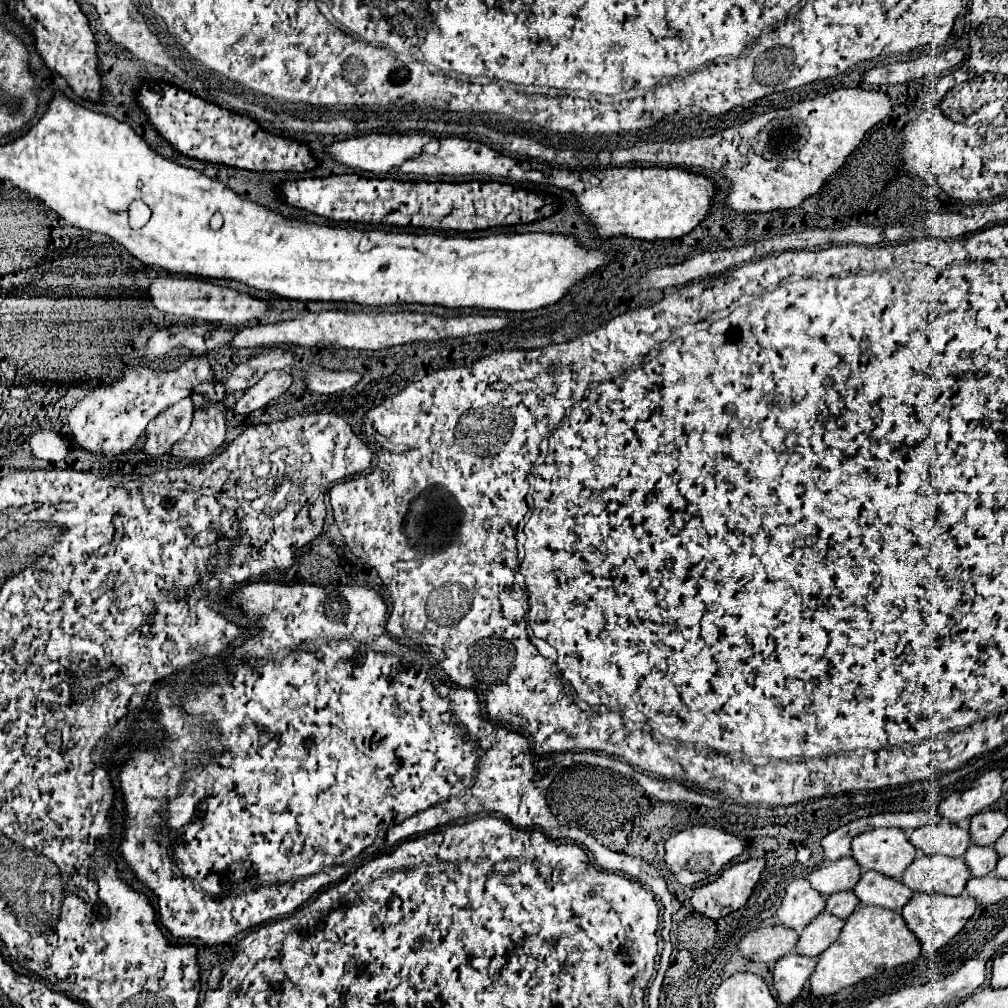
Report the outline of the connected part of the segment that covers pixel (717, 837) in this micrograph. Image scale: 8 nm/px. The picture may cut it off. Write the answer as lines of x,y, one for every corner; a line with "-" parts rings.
692,826
666,840
666,858
664,860
670,868
670,872
674,874
674,878
678,880
678,884
694,886
694,884
722,872
728,862
732,862
736,856
742,854
742,850
744,850
744,846
734,834
728,834
718,828
708,828
708,826

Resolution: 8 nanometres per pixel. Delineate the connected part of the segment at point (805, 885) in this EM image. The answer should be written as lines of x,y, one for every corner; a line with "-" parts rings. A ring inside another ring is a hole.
796,878
786,888
782,906
778,908
778,918
782,924
800,932
824,910
824,898
818,890
810,886
806,878

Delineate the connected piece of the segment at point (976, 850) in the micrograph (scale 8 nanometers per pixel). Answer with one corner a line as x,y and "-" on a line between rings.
970,846
964,854
964,860
968,868
972,870
972,876
986,876
996,868
998,854
992,846

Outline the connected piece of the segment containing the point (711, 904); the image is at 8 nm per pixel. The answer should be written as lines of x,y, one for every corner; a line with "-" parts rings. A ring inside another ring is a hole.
746,860
724,870
714,882
694,888
692,906
696,912
718,920
742,908
764,870
764,860

